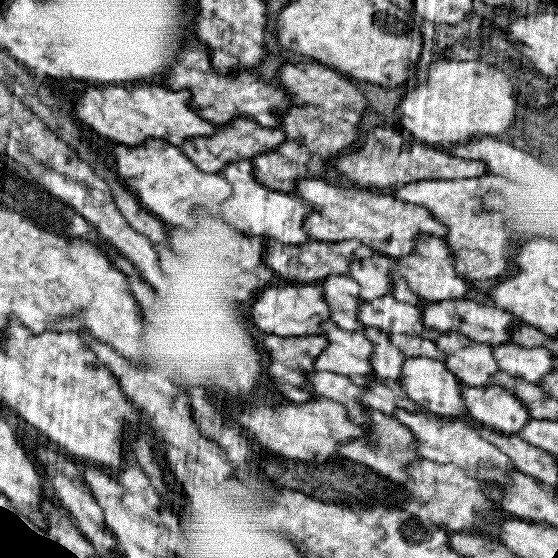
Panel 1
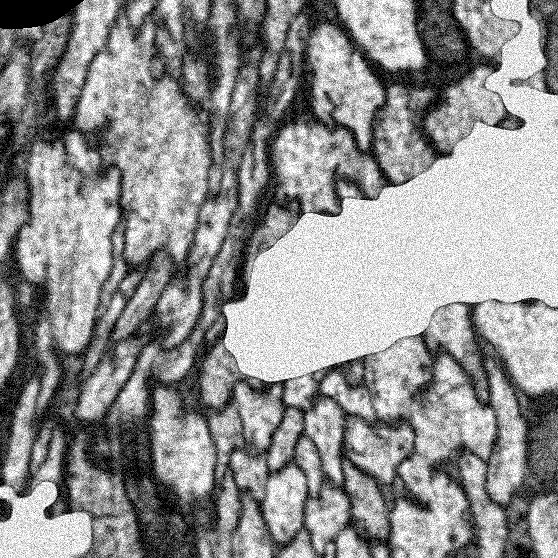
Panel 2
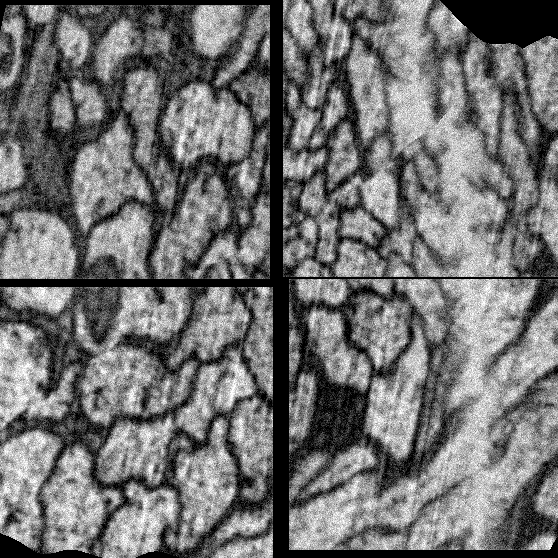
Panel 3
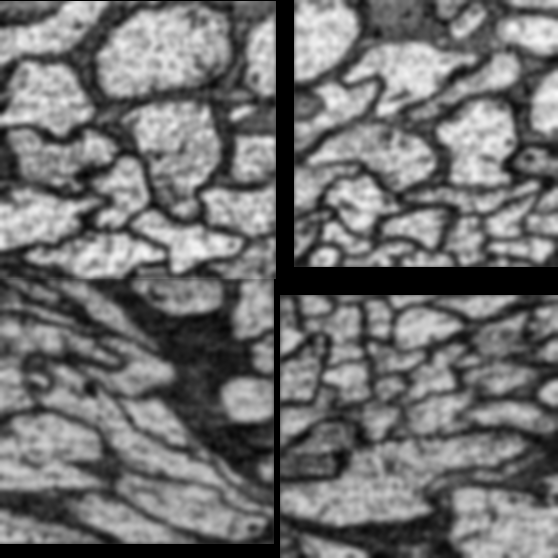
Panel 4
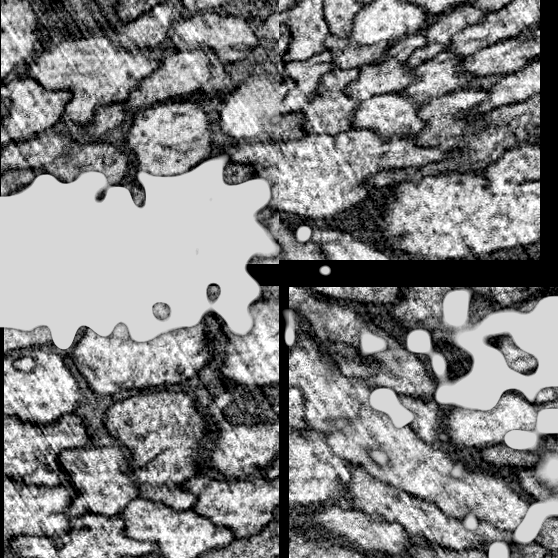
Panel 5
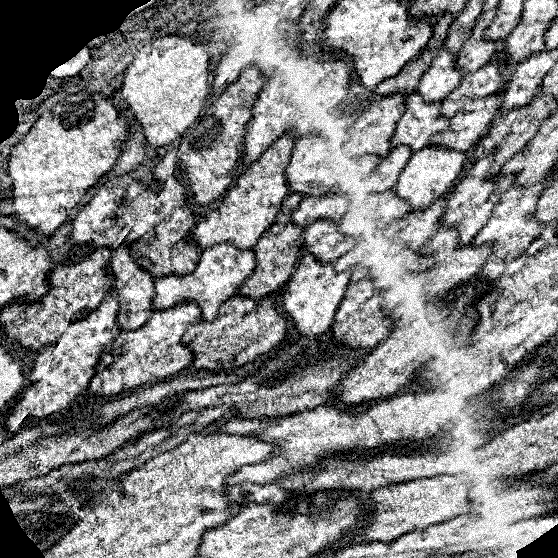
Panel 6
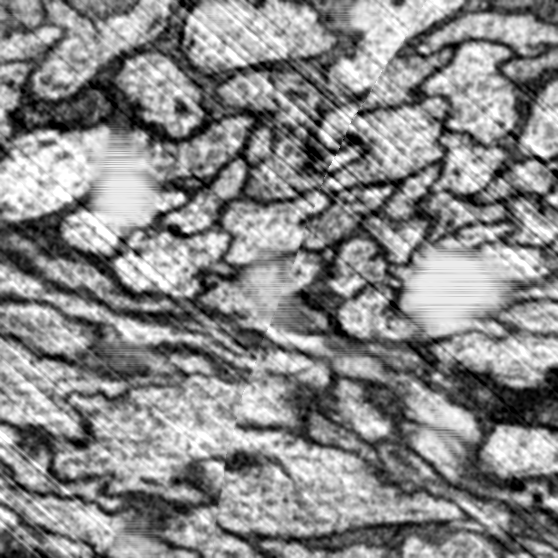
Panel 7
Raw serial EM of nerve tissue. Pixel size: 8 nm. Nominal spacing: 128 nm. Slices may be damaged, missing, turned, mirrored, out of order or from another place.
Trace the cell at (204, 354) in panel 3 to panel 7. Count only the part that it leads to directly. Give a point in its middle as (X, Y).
(403, 141)

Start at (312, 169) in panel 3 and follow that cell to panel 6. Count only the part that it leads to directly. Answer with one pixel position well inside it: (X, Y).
(423, 119)

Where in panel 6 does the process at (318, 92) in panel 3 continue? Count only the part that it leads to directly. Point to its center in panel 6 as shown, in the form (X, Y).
(475, 54)

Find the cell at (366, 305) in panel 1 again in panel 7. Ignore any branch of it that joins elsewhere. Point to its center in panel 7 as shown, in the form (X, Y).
(452, 213)

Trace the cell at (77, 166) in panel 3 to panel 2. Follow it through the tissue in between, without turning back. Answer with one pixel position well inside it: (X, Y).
(505, 469)

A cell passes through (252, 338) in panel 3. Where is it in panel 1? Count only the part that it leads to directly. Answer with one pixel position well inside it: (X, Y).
(312, 263)

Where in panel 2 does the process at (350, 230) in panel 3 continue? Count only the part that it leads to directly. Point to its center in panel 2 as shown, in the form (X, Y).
(288, 432)

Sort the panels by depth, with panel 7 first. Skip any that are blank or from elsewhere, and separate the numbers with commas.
7, 2, 1, 6, 4, 5, 3

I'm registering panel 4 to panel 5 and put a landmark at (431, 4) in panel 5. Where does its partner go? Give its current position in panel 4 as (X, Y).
(450, 317)

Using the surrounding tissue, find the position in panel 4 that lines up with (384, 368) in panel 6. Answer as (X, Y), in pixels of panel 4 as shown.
(301, 423)

